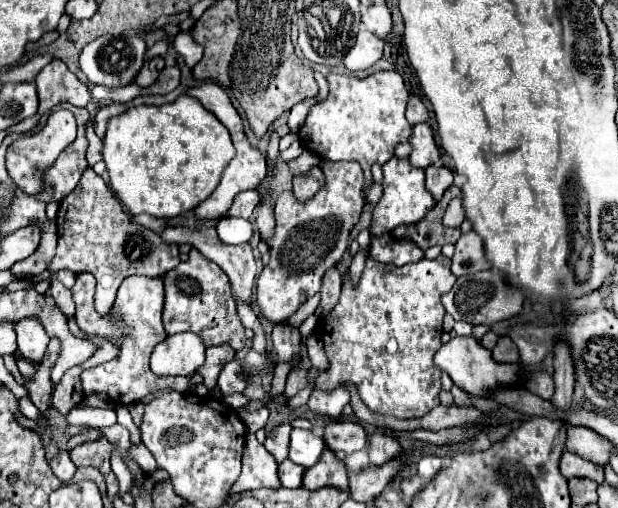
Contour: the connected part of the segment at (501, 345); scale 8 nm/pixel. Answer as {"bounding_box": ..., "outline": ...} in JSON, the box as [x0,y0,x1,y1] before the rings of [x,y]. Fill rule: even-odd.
{"bounding_box":[493,335,519,363],"outline":[[[507,335],[499,337],[497,345],[493,347],[493,359],[497,363],[517,363],[519,361],[519,351],[515,347],[515,343],[511,343],[511,339]]]}

